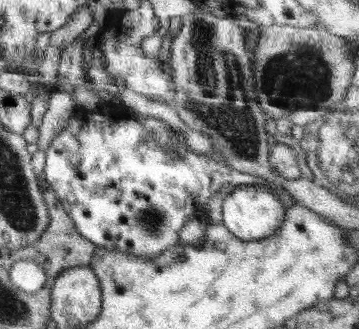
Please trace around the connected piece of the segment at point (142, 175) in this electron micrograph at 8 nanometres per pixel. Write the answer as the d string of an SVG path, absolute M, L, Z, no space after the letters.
M83 110L73 116L60 134L55 136L46 153L46 181L73 218L78 232L97 247L132 252L139 257L152 259L181 245L180 228L191 220L201 204L207 204L207 200L225 184L267 186L262 177L236 171L223 161L211 159L209 154L195 153L187 142L185 132L175 130L165 121L153 117L119 118Z

